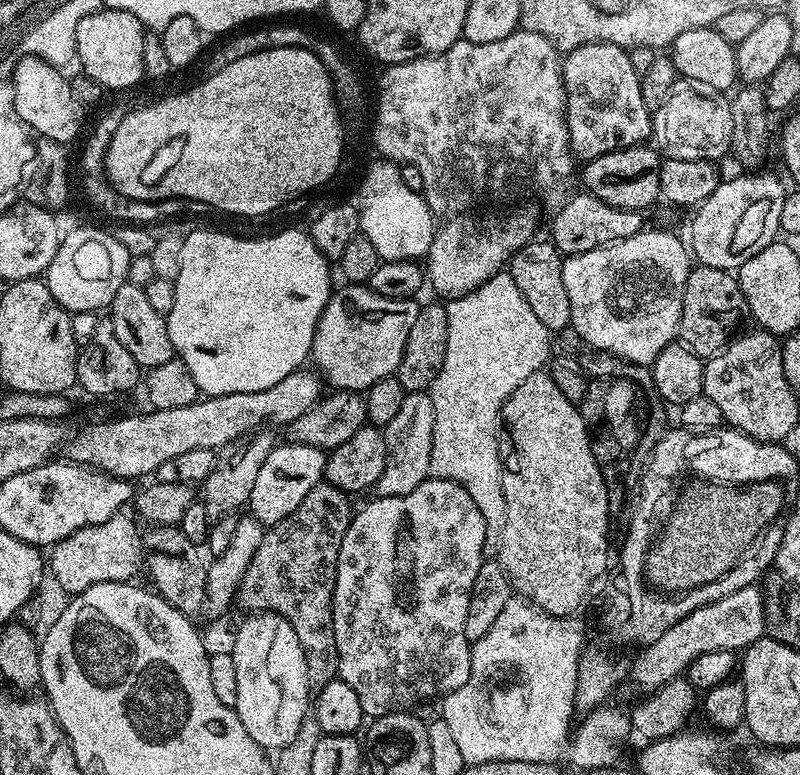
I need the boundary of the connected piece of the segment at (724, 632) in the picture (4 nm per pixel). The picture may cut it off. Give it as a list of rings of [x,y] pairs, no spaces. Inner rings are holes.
[[[752,585],[732,591],[722,599],[686,614],[686,618],[674,622],[674,626],[670,626],[662,638],[647,645],[636,661],[631,661],[630,684],[632,680],[633,686],[644,692],[640,694],[651,694],[666,686],[666,682],[681,679],[698,654],[707,654],[710,650],[736,652],[749,648],[754,641],[765,635],[764,604],[763,591],[757,585]]]

